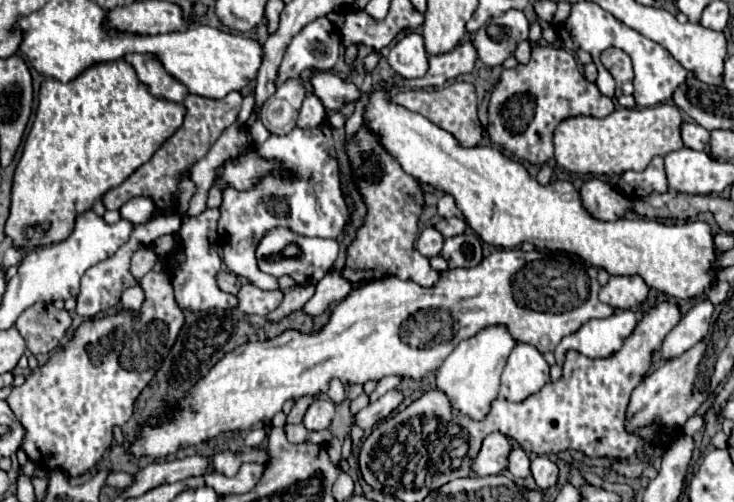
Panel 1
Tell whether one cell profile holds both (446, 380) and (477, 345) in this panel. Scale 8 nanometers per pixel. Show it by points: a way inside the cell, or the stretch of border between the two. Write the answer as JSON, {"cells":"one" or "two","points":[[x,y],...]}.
{"cells":"one","points":[[462,363]]}

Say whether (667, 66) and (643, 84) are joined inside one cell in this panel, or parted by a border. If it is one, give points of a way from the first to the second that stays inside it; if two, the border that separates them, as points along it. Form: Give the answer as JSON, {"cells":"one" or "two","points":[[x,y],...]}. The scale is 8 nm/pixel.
{"cells":"one","points":[[651,84]]}

